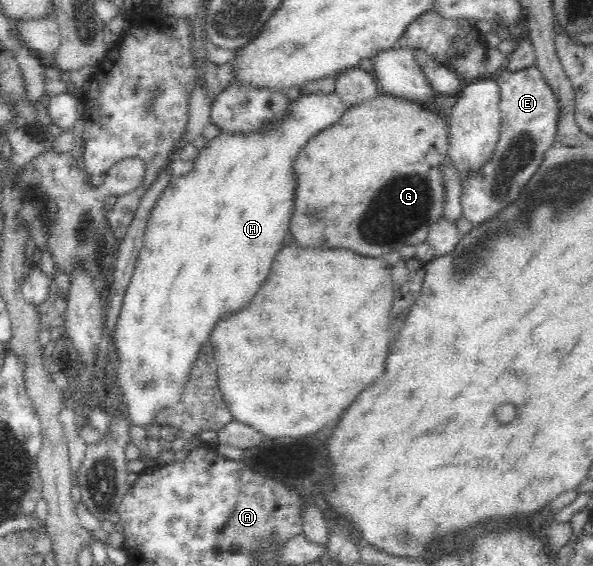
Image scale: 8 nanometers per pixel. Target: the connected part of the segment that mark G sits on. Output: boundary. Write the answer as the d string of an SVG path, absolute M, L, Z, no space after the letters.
M379 90L368 101L346 107L342 117L313 136L297 156L299 180L290 227L293 239L303 248L345 248L370 258L427 242L431 223L444 218L447 191L443 168L449 159L451 102L436 97L425 104Z

